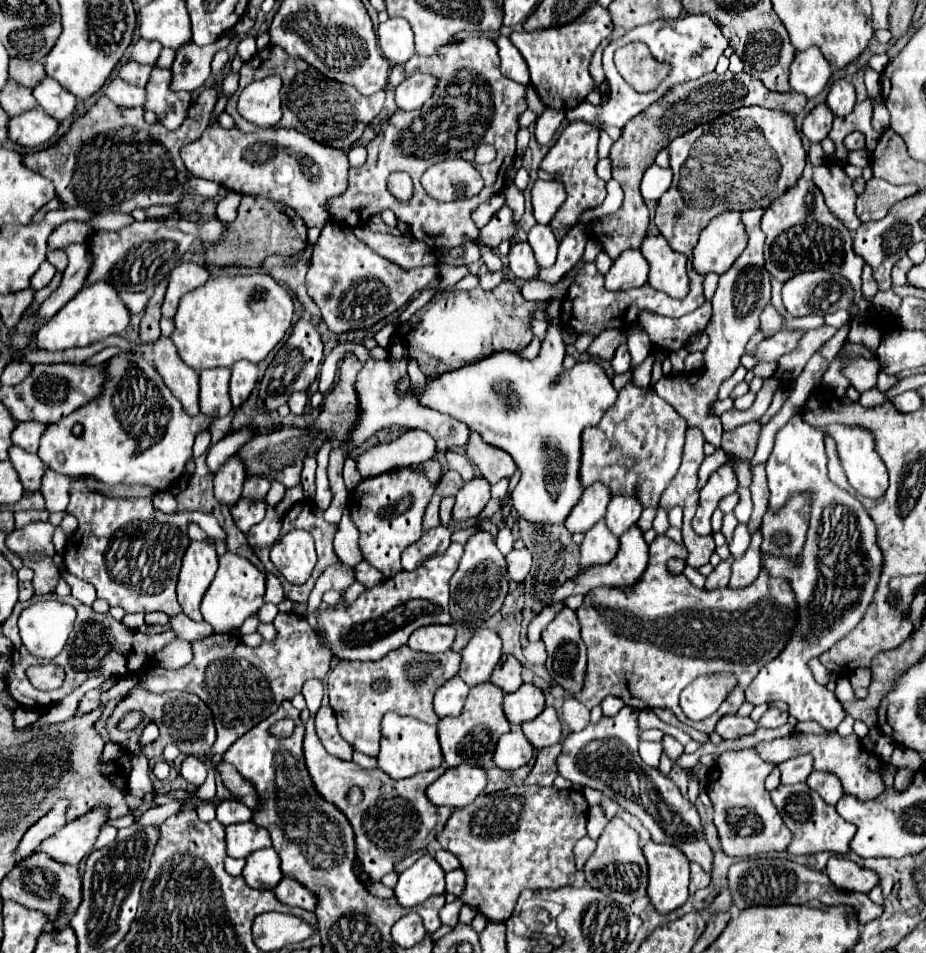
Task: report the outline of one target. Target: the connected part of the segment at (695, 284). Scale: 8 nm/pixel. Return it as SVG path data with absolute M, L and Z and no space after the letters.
M594 263L584 265L584 269L580 271L580 275L576 277L576 281L572 283L572 287L568 289L564 301L562 301L562 325L576 331L576 333L594 333L598 335L602 329L608 327L624 327L626 323L634 323L642 311L642 307L650 309L656 315L664 315L664 317L682 317L686 313L696 311L702 303L704 303L704 293L702 293L702 283L704 283L704 275L698 275L698 271L690 267L690 293L684 299L672 299L666 293L660 293L652 287L640 287L640 289L632 289L632 291L618 291L612 293L604 287L604 277L596 271Z

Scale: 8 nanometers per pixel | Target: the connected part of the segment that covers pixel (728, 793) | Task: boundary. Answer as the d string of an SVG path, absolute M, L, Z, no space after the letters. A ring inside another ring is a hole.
M750 747L740 751L724 751L716 765L710 769L708 795L714 809L714 825L726 855L752 857L758 853L788 849L792 833L778 815L770 793L764 789L764 779L774 767L774 763L758 759L758 751Z

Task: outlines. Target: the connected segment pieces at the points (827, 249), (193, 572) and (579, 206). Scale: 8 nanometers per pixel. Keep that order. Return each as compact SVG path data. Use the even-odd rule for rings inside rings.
M800 179L792 189L788 189L782 197L778 197L770 207L766 209L762 217L762 231L766 233L766 271L778 279L780 283L786 283L798 273L804 271L830 271L844 275L852 287L856 289L854 303L864 313L870 309L870 303L866 303L860 297L860 273L862 273L862 259L854 255L852 247L852 235L850 231L826 209L820 191L814 187L812 181Z
M208 539L190 541L190 547L186 549L182 569L178 575L178 601L184 613L194 621L202 621L200 601L210 581L214 579L216 567L218 555L214 543Z
M584 121L568 123L568 127L560 133L556 143L550 147L548 155L542 159L540 169L544 169L548 175L556 177L556 181L562 181L566 189L566 201L562 207L558 207L554 219L550 221L552 229L572 229L576 223L580 223L580 217L584 211L598 207L606 197L606 183L596 175L596 163L598 163L598 129Z

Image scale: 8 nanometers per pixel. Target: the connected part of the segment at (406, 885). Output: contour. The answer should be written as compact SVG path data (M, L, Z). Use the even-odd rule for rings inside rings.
M426 853L400 875L394 893L400 905L416 907L428 897L444 893L444 871L438 861Z

